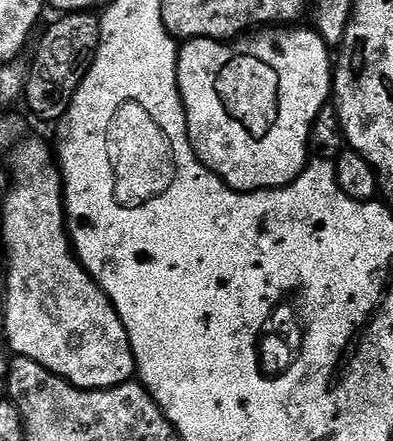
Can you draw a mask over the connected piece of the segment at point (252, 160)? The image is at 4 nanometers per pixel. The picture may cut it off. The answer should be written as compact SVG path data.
M267 27L262 31L256 32L254 35L235 39L230 43L211 41L207 37L197 37L184 40L179 49L177 83L179 84L181 109L182 112L187 114L187 137L191 141L193 151L199 156L199 162L206 169L212 169L230 189L235 189L238 193L255 193L259 189L279 189L283 185L290 185L291 182L297 180L309 160L309 146L311 144L311 128L313 127L313 123L317 119L319 112L332 100L332 50L329 48L327 42L323 40L322 35L314 28L295 28L299 27Z

